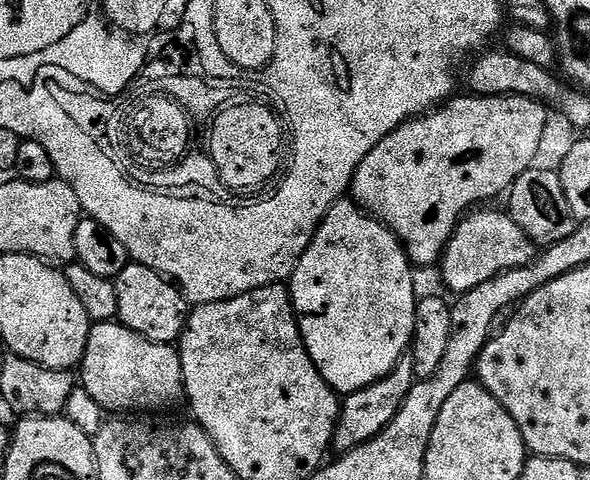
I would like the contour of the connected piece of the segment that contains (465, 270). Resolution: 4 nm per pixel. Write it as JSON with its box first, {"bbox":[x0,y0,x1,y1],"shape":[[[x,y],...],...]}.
{"bbox":[440,207,538,295],"shape":[[[493,207],[470,212],[457,222],[457,229],[451,235],[445,254],[440,259],[441,277],[453,295],[460,295],[479,287],[479,283],[487,283],[487,279],[503,271],[523,267],[534,261],[538,255],[538,246],[534,245],[533,240],[521,230],[519,223],[515,223],[508,212],[496,213],[489,208]]]}

